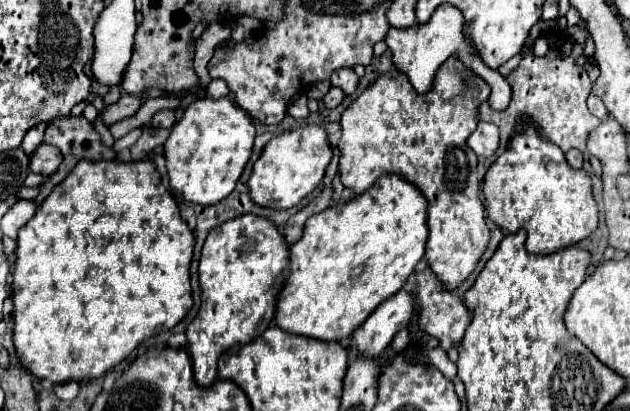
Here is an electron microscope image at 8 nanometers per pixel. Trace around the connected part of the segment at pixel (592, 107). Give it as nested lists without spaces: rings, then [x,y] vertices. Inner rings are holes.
[[[589,95],[589,99],[587,99],[587,107],[589,107],[589,111],[591,111],[595,117],[599,117],[599,119],[603,119],[603,117],[607,115],[605,105],[603,105],[601,99],[597,99],[595,95]]]

